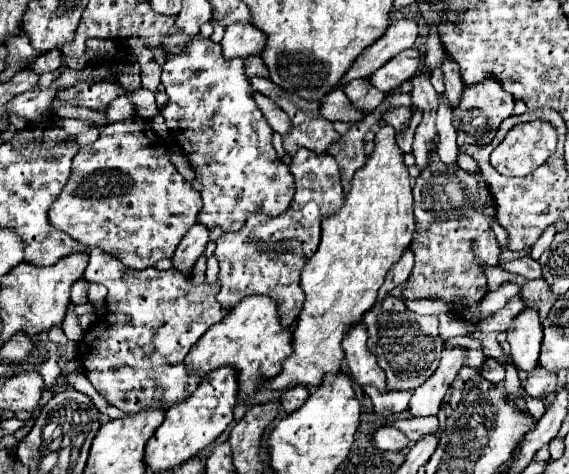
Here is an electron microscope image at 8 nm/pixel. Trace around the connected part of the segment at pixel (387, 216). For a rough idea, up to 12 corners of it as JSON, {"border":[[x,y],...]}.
{"border":[[394,127],[356,171],[300,279],[270,389],[340,371],[346,331],[412,241]]}

